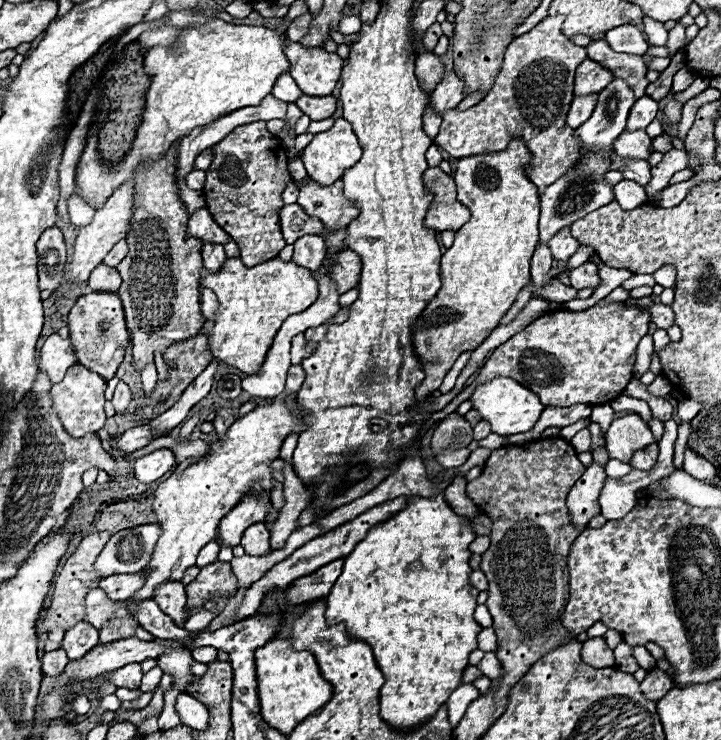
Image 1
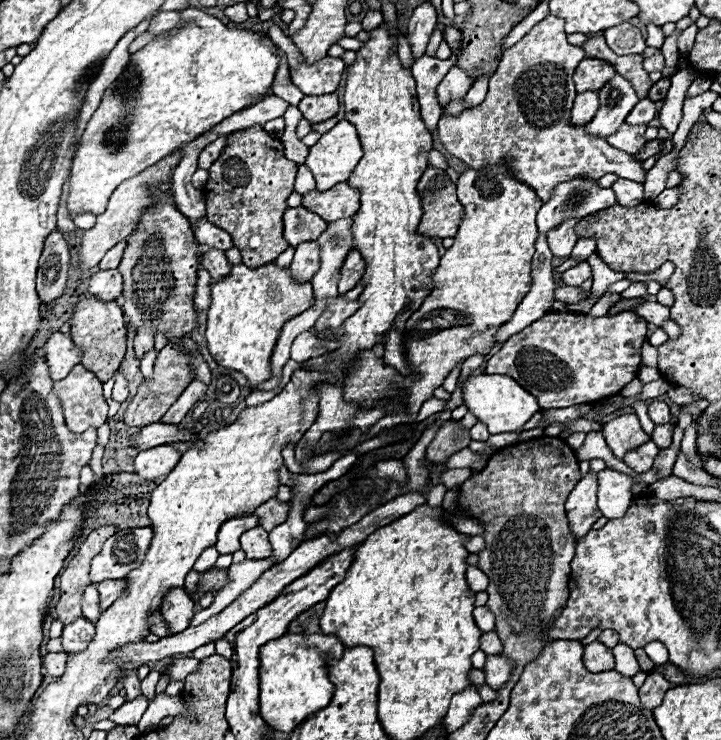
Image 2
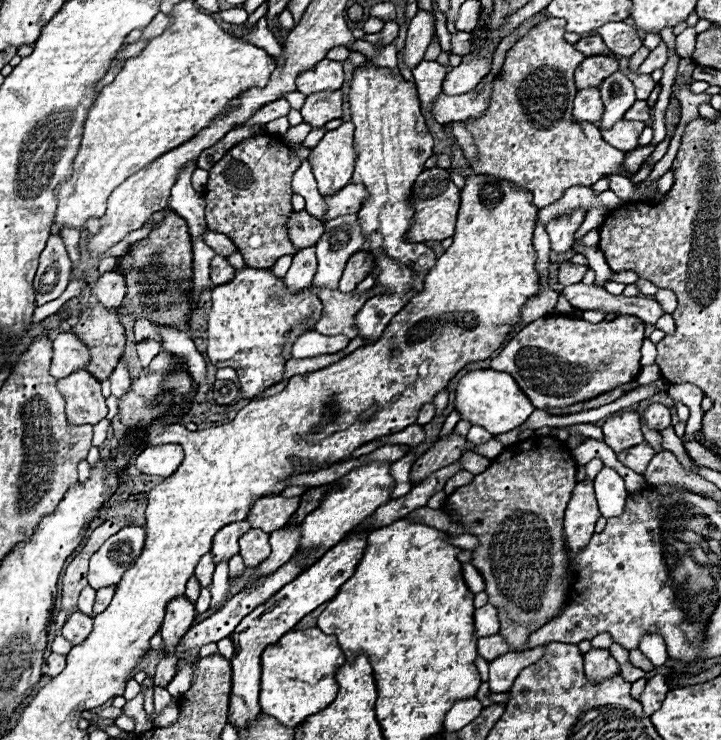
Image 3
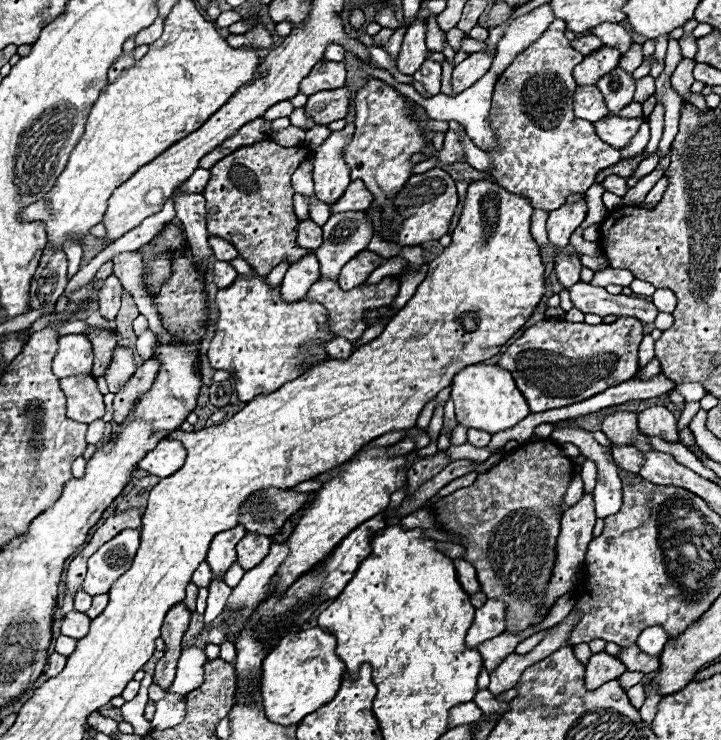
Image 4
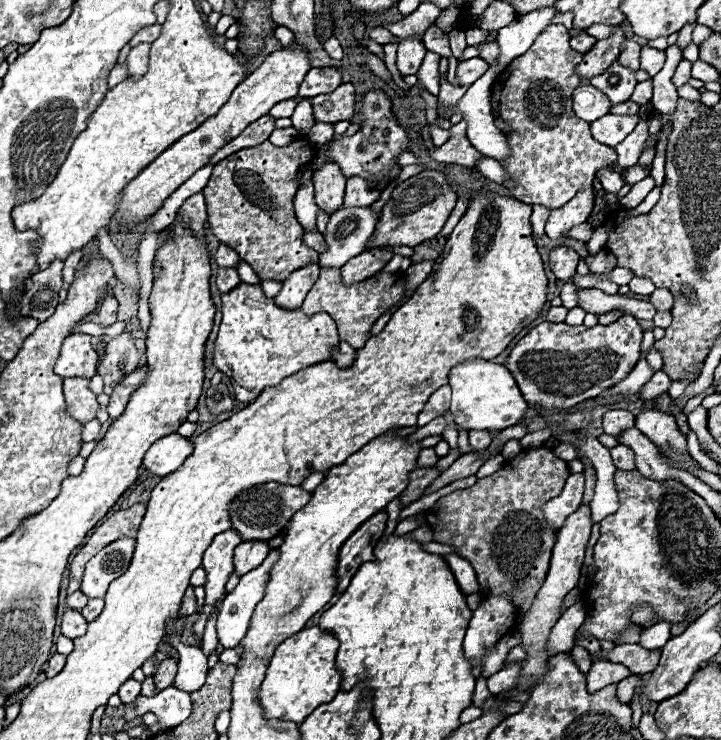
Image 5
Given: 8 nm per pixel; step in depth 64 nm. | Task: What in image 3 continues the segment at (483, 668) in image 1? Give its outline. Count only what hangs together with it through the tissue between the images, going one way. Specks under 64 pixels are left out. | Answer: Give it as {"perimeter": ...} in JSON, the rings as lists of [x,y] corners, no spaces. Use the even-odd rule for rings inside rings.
{"perimeter":[[[536,646],[534,650],[528,650],[526,654],[504,654],[490,662],[490,690],[492,692],[508,692],[516,680],[516,676],[522,672],[522,668],[534,664],[544,654],[544,646]]]}

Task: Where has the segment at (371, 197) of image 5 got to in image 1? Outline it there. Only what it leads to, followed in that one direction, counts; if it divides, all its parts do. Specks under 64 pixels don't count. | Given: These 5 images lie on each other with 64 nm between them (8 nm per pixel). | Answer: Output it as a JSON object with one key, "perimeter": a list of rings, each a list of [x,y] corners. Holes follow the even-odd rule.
{"perimeter":[[[308,180],[298,188],[298,204],[310,216],[316,216],[324,224],[324,234],[346,228],[352,218],[356,218],[356,208],[346,200],[342,192],[342,180],[336,180],[330,186],[322,186],[316,180]]]}

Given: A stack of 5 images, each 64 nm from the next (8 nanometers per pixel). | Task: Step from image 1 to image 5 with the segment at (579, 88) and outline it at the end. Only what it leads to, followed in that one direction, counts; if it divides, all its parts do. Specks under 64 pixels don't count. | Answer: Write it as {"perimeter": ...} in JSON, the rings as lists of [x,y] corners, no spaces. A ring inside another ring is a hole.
{"perimeter":[[[618,30],[608,40],[598,40],[596,46],[590,52],[586,52],[584,60],[576,66],[576,74],[586,82],[602,74],[618,60],[622,52],[622,42],[624,42],[624,30]]]}

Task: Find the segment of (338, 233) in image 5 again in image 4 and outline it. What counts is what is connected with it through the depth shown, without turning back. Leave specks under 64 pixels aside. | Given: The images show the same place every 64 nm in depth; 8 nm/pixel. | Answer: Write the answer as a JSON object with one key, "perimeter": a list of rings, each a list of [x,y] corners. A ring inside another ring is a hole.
{"perimeter":[[[344,212],[332,214],[322,230],[324,242],[314,254],[320,262],[320,278],[334,280],[350,258],[366,250],[366,244],[372,240],[372,228],[368,228],[364,212]]]}

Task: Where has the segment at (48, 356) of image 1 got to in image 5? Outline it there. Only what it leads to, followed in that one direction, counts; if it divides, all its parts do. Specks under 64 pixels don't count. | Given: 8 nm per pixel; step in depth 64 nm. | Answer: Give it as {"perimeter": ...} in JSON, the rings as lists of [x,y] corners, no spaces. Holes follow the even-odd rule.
{"perimeter":[[[70,334],[62,342],[60,356],[54,364],[54,372],[62,378],[92,378],[96,374],[98,356],[90,344],[88,334]]]}

